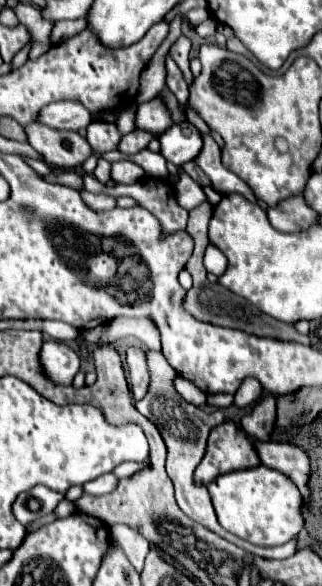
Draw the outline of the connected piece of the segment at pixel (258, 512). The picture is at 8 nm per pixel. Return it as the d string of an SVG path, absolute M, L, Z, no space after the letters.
M267 466L223 474L217 480L213 480L207 486L207 490L211 494L219 524L227 532L255 546L281 546L293 540L303 528L301 518L303 500L297 486L281 472L271 470Z

